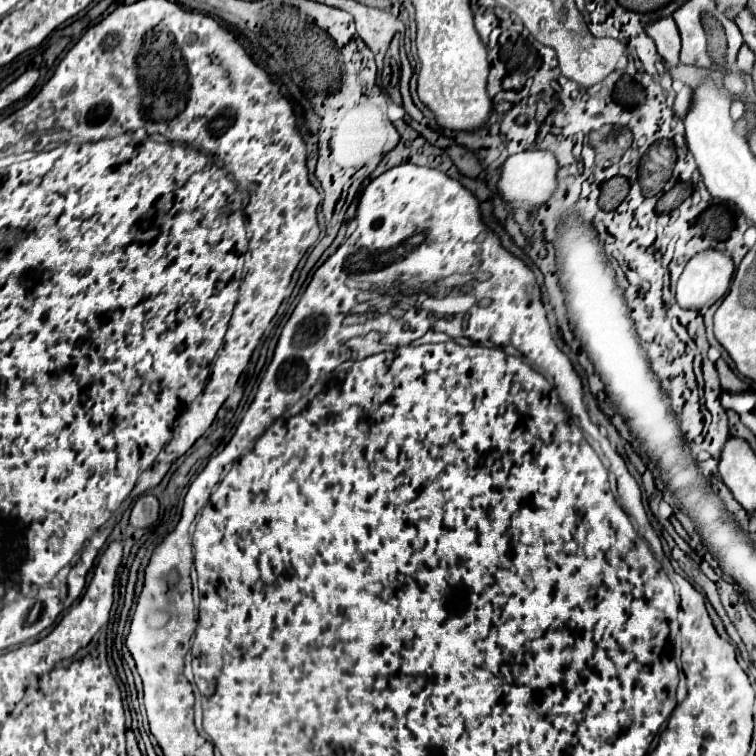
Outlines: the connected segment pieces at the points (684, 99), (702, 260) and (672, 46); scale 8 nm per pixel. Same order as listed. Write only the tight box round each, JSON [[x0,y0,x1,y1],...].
[[674,88,692,118],[676,250,734,312],[644,16,680,66]]

